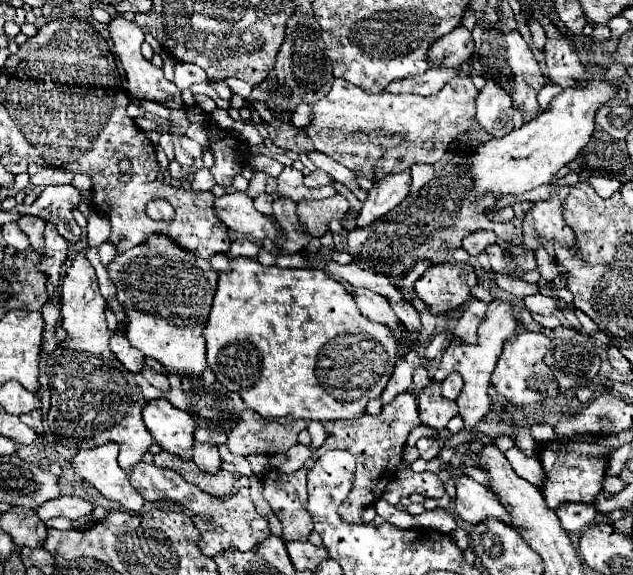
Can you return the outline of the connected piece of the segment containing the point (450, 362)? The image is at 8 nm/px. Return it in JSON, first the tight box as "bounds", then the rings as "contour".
{"bounds":[433,300,517,428],"contour":[[[495,300],[495,302],[489,304],[487,316],[479,324],[479,332],[477,332],[477,342],[475,344],[465,344],[463,340],[453,340],[445,348],[445,352],[441,356],[439,370],[435,372],[433,380],[443,382],[451,372],[459,372],[463,376],[463,380],[465,380],[463,394],[459,394],[459,398],[455,402],[459,406],[461,418],[465,420],[465,428],[473,428],[489,412],[489,406],[491,406],[491,400],[489,400],[489,378],[491,378],[495,362],[497,362],[497,358],[499,358],[499,354],[503,350],[505,340],[515,334],[515,328],[517,328],[517,318],[515,318],[515,310],[511,308],[511,304],[505,302],[505,300]]]}

